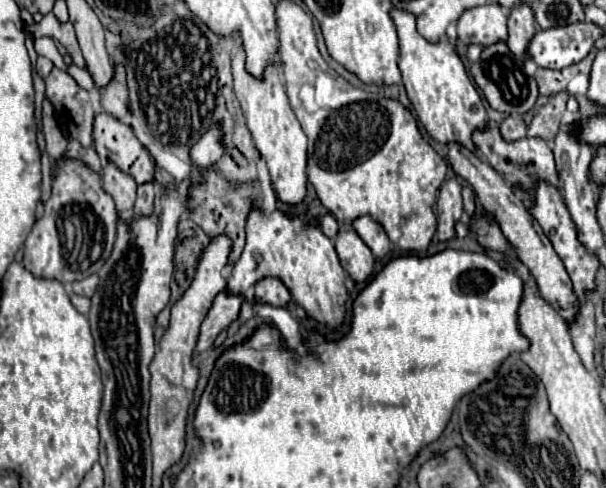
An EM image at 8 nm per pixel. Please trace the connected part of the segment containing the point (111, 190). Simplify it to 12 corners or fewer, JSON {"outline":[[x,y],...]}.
{"outline":[[107,163],[103,189],[113,197],[119,219],[135,219],[135,181]]}

